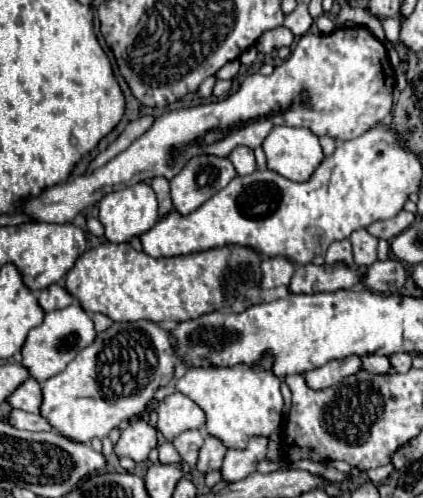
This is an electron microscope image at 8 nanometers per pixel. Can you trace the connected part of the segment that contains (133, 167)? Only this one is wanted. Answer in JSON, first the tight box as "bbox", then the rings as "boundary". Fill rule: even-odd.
{"bbox":[18,26,396,222],"boundary":[[[366,26],[336,28],[330,34],[304,34],[294,52],[278,64],[270,76],[248,74],[240,88],[220,102],[162,114],[146,134],[102,168],[50,186],[36,198],[26,198],[20,202],[18,210],[36,222],[72,222],[76,214],[96,204],[108,192],[148,182],[154,176],[172,180],[182,166],[198,154],[226,158],[240,144],[256,148],[264,142],[268,132],[280,124],[310,128],[316,136],[330,136],[338,142],[352,140],[390,114],[394,86],[396,74],[388,60],[388,52]]]}

